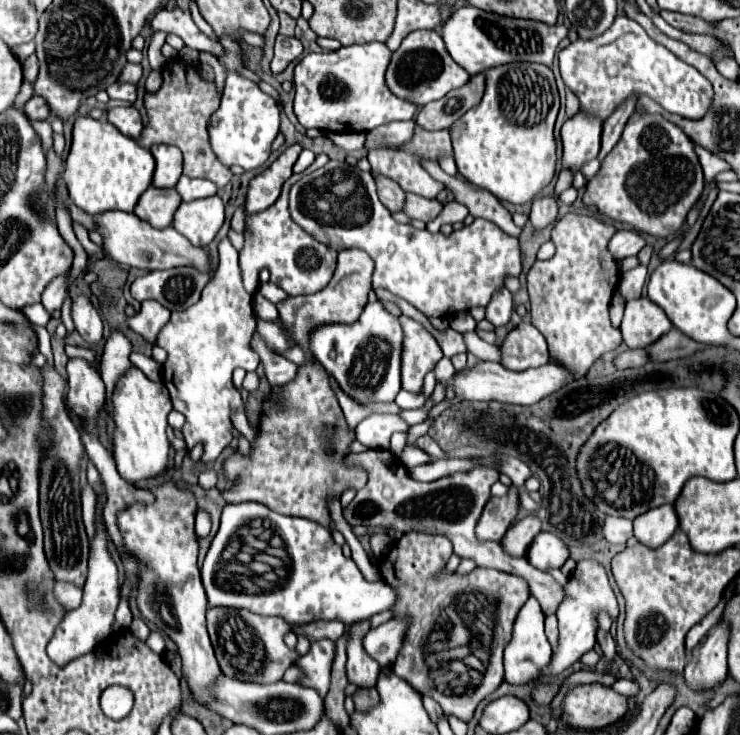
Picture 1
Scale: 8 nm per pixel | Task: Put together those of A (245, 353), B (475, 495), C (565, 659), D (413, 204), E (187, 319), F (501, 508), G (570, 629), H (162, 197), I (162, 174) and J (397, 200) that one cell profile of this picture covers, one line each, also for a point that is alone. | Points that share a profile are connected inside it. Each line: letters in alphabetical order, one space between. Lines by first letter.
A E
B
C G
D
F
H
I
J

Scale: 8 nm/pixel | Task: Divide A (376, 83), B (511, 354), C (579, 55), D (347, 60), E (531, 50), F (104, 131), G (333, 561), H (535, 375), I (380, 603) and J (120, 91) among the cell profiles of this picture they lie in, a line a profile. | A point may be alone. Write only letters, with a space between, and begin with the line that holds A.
A D
B
C
E
F
G I
H
J

